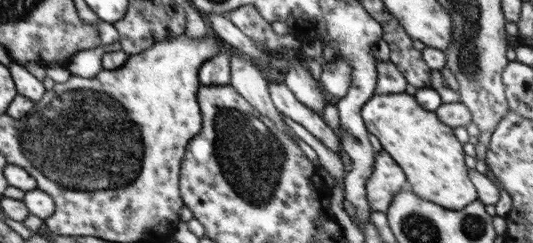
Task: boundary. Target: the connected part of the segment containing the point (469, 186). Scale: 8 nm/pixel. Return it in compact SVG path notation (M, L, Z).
M403 92L374 94L361 109L369 134L377 137L387 152L407 174L407 186L417 198L426 199L449 210L465 209L477 201L475 186L465 166L463 143L454 136L454 130L437 118L436 111L425 110L417 99Z

